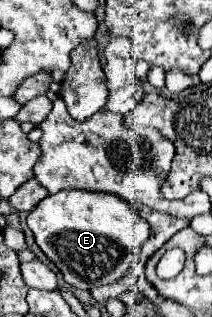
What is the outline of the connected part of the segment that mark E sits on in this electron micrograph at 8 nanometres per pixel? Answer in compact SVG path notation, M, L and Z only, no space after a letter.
M64 190L64 192L50 194L44 200L40 200L40 204L36 204L36 208L26 218L26 224L32 230L40 250L58 266L64 280L70 286L80 288L80 290L90 290L94 284L116 282L120 276L124 276L124 272L128 272L132 264L132 252L150 238L148 222L140 218L130 208L130 204L106 192Z

